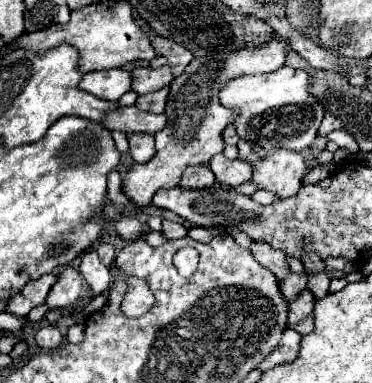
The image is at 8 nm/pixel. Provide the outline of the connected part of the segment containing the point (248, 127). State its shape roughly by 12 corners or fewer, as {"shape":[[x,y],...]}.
{"shape":[[304,71],[230,79],[240,139],[302,151],[324,117]]}

